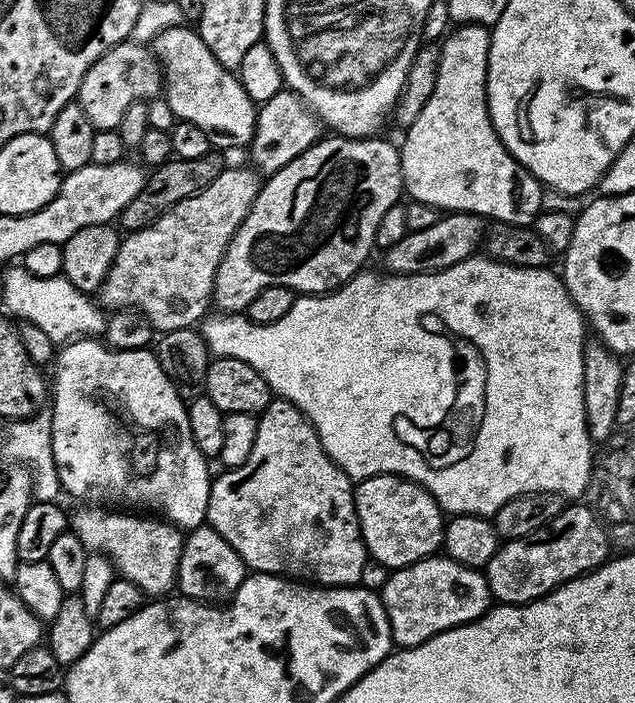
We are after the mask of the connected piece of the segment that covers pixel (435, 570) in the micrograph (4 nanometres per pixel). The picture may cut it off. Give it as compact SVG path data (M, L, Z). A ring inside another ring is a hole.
M443 554L427 556L425 560L389 571L384 587L378 595L384 603L386 618L390 622L392 643L400 648L416 648L422 642L434 638L434 634L456 628L460 624L469 624L484 615L494 604L488 583L481 571L454 562Z

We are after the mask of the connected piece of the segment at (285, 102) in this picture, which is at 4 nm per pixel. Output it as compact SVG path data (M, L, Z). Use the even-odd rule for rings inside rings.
M282 90L274 94L274 98L270 98L265 104L259 105L256 113L256 133L250 145L253 160L251 163L261 173L277 172L282 170L282 166L289 164L295 156L314 146L321 136L322 125L307 104L296 93Z

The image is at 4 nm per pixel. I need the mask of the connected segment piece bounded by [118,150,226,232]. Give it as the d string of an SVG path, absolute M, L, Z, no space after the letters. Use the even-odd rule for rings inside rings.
M213 150L202 158L171 158L164 164L153 167L142 190L120 211L119 227L128 232L142 230L154 223L159 216L166 214L166 210L178 206L182 198L194 198L194 194L206 190L206 186L210 186L210 182L214 182L214 178L218 178L218 174L225 170L226 161L220 156L223 155Z

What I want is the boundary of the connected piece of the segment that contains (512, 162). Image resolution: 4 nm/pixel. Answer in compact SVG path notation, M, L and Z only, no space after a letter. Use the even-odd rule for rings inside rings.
M461 24L455 30L457 31L456 33L453 31L451 34L445 35L442 43L439 45L440 65L438 66L438 82L434 82L434 94L430 94L430 102L426 102L426 106L422 106L422 114L418 114L416 121L406 129L405 136L408 137L405 138L404 144L402 143L400 148L405 193L412 200L429 204L443 210L445 213L472 212L476 216L485 217L492 222L500 221L502 223L531 225L542 211L542 205L540 205L542 185L506 150L506 146L500 141L498 134L494 130L492 119L488 113L488 55L490 54L491 31L482 24Z

